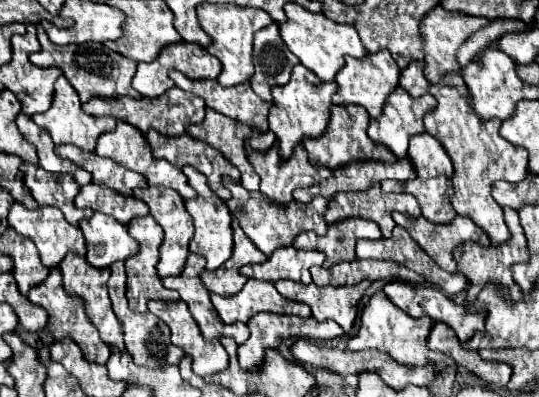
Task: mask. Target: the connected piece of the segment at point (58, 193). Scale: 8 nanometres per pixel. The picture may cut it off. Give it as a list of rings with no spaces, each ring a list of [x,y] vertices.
[[[22,165],[26,175],[26,185],[32,191],[38,205],[52,205],[58,207],[66,221],[78,225],[80,219],[88,219],[92,211],[78,209],[74,205],[74,197],[80,193],[80,185],[74,181],[72,175],[66,173],[50,173],[38,165]]]

